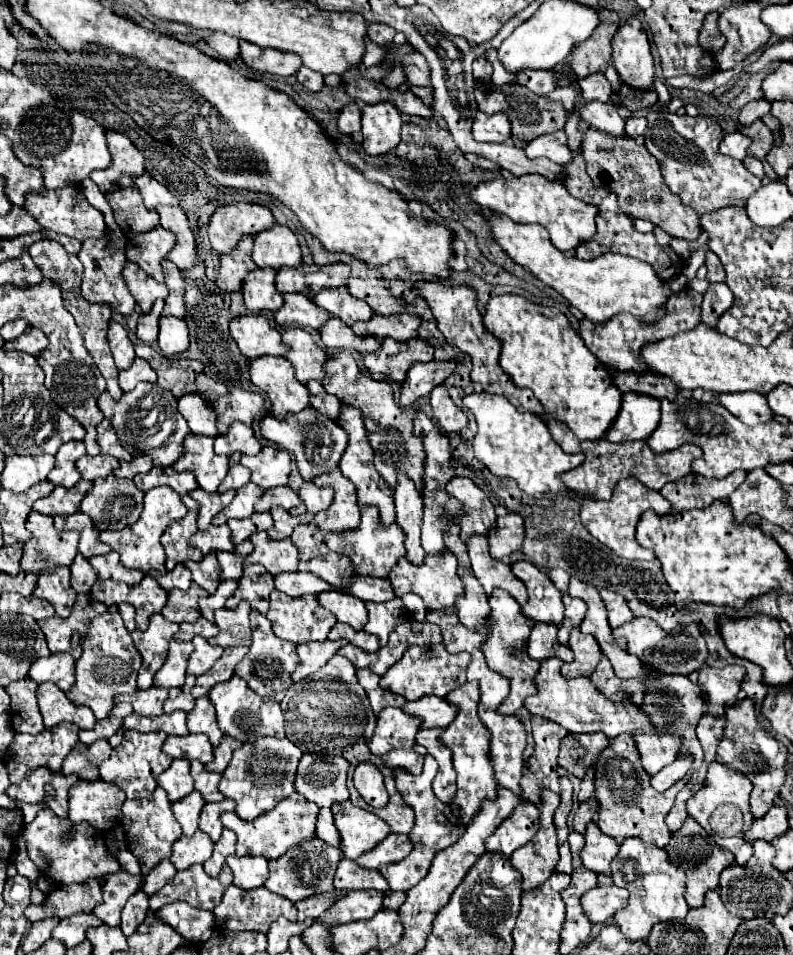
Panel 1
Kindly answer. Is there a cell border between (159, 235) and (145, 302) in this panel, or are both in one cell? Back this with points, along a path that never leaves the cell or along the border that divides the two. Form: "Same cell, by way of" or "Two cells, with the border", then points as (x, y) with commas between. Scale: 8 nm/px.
Two cells, with the border (128, 263), (135, 263), (138, 267), (140, 267), (141, 270), (144, 270), (145, 274), (149, 275), (149, 278), (155, 279), (158, 283), (164, 282)

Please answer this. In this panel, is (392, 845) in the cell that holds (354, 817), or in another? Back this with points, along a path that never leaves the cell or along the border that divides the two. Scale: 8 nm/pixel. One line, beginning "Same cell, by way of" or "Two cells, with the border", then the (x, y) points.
Two cells, with the border (356, 860), (366, 851), (376, 847), (391, 832)

